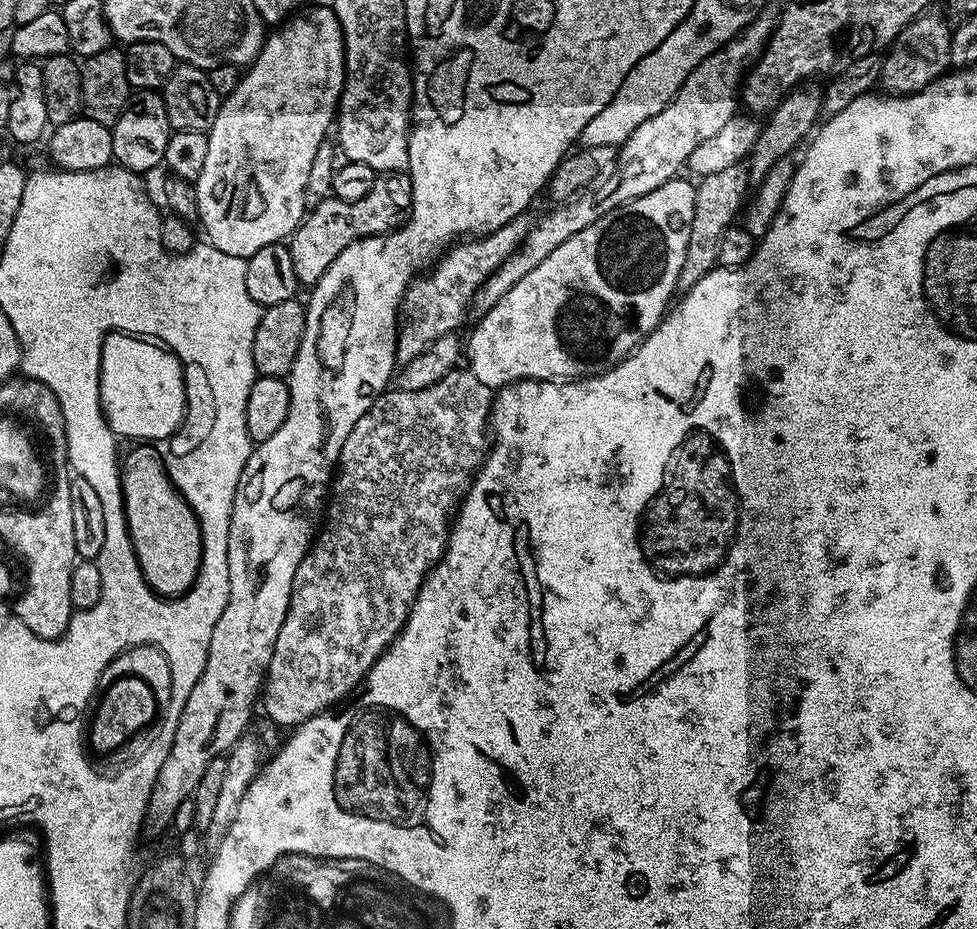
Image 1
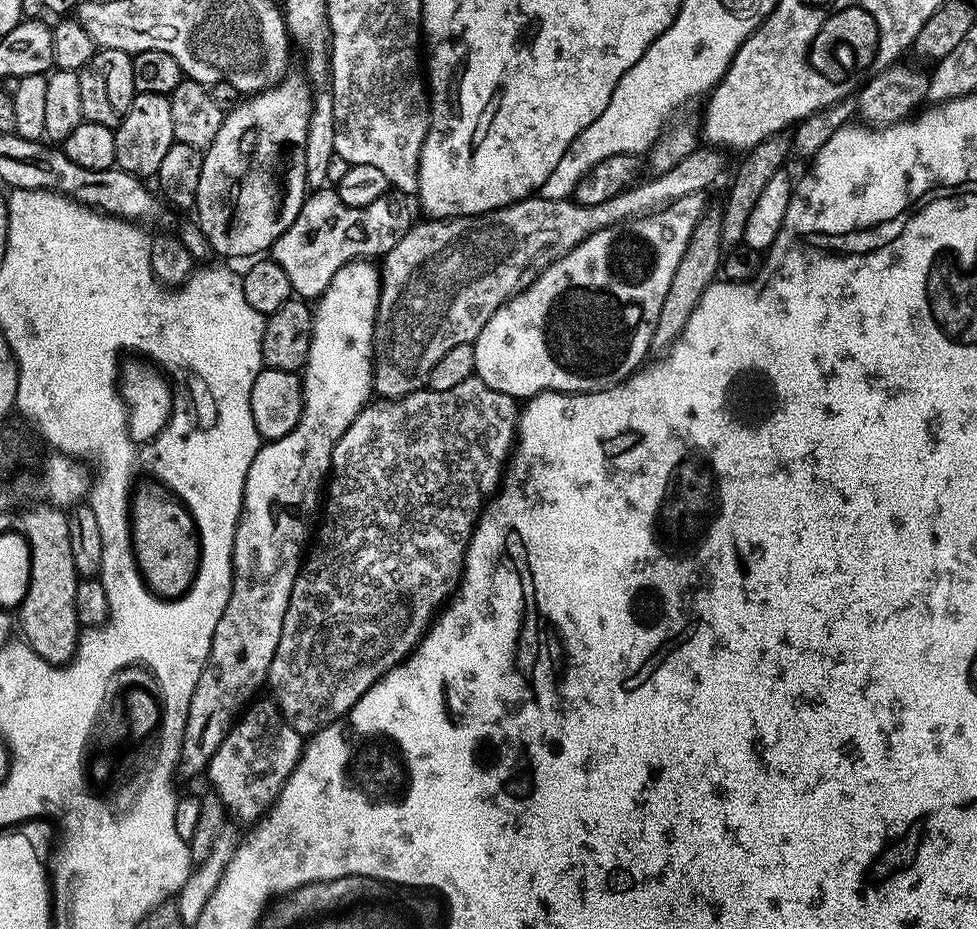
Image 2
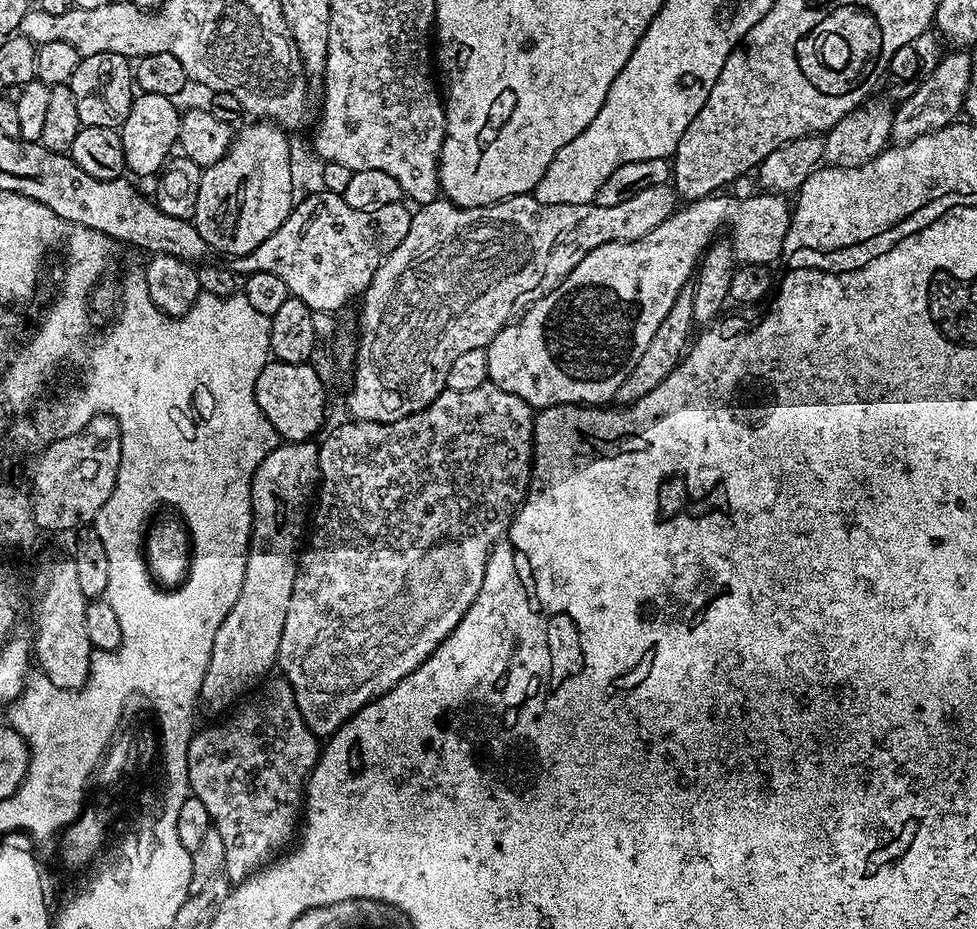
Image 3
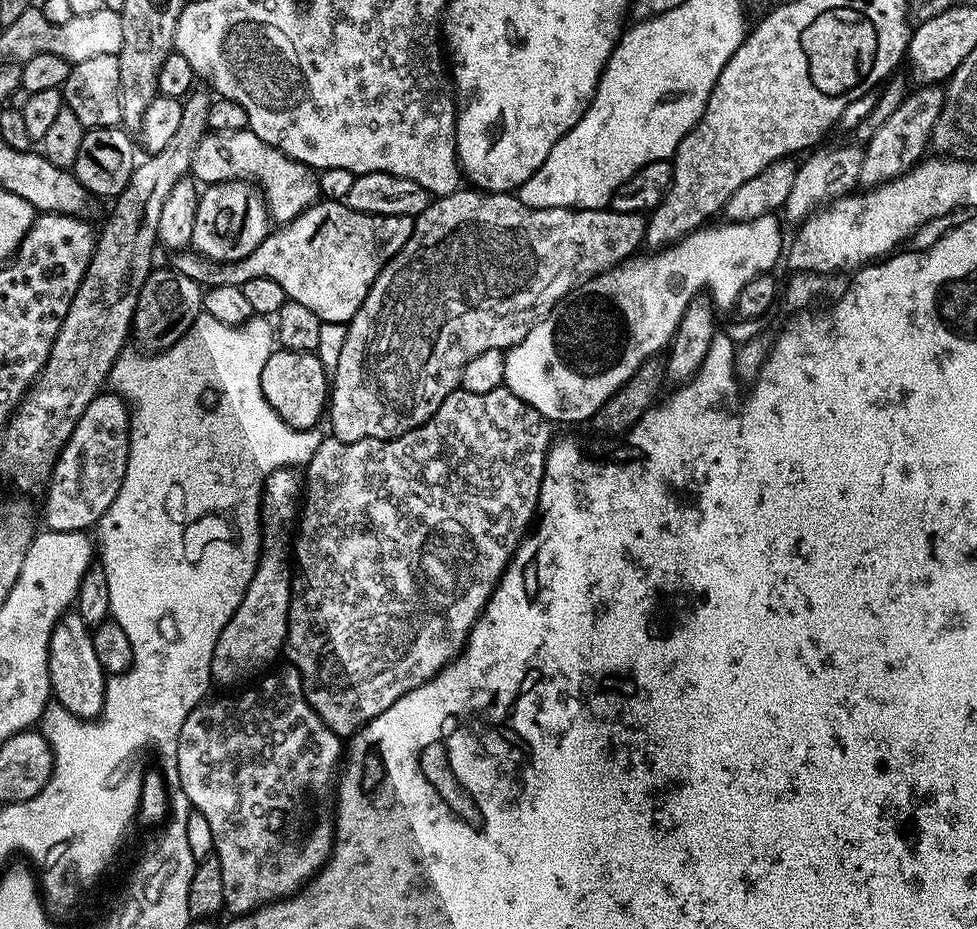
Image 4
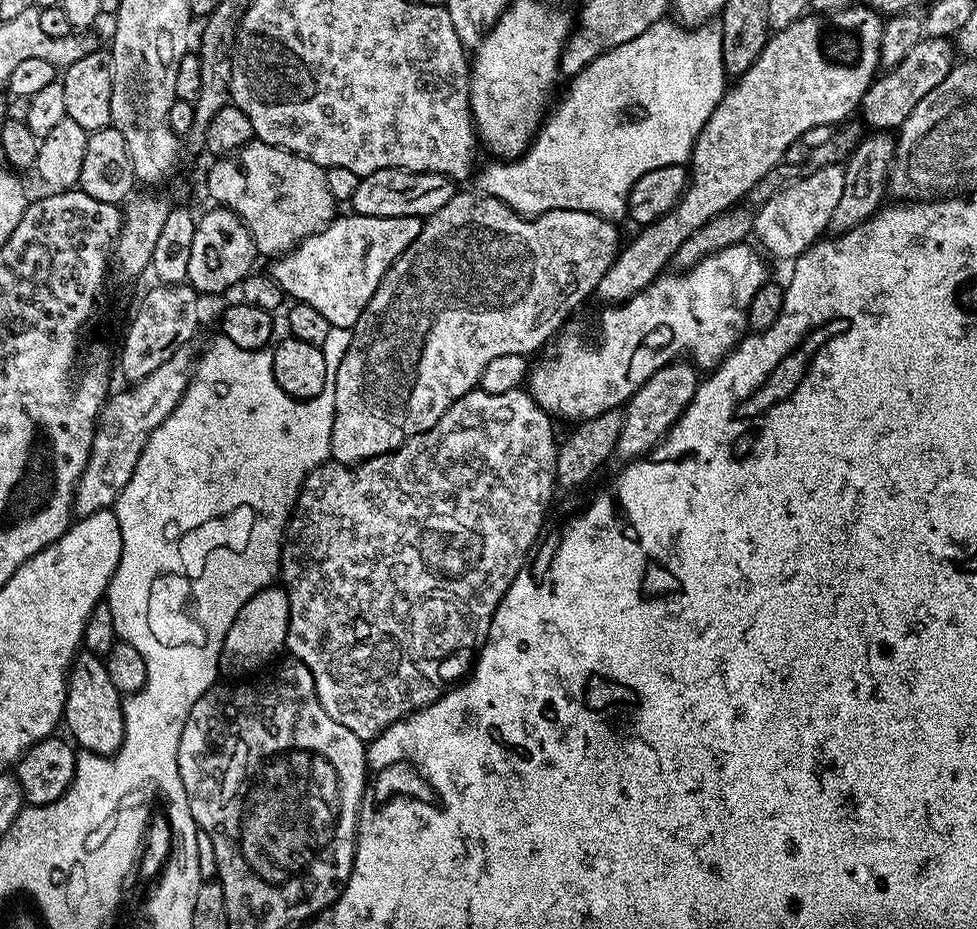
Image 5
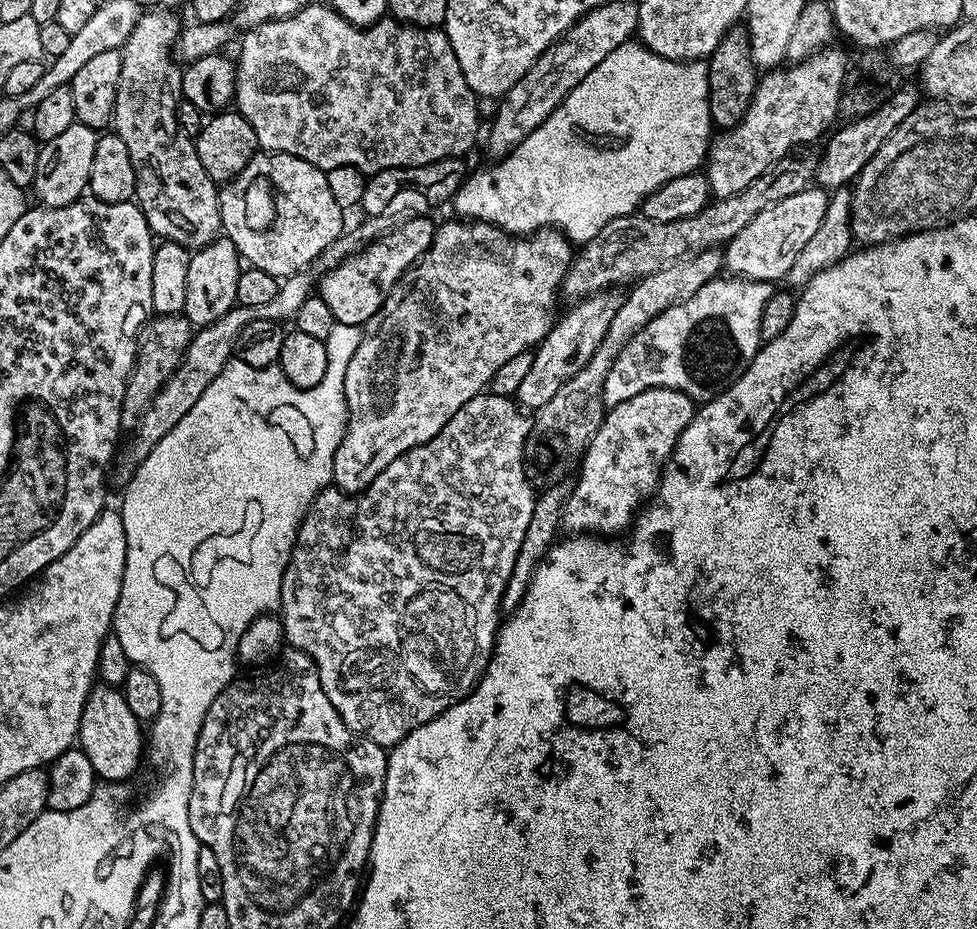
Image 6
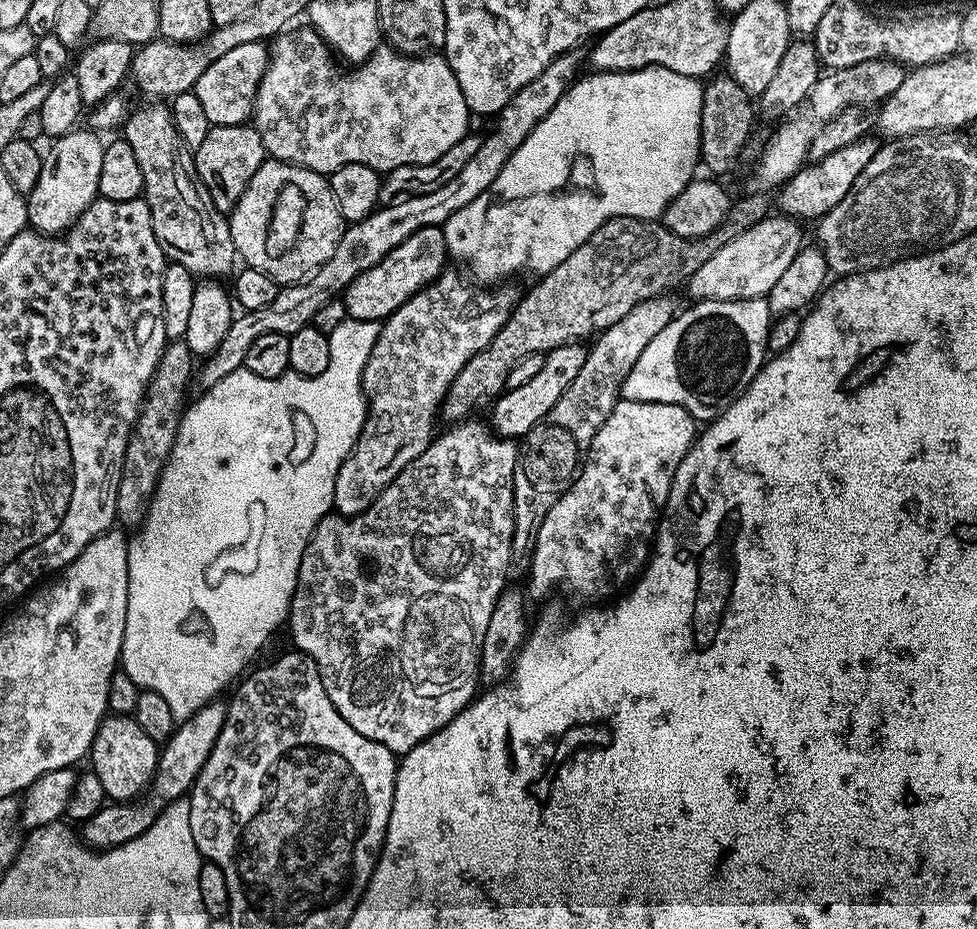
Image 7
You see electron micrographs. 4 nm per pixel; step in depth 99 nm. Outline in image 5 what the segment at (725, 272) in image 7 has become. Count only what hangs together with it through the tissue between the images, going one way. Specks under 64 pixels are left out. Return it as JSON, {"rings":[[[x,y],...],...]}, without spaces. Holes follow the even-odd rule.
{"rings":[[[844,164],[813,167],[810,172],[809,176],[780,188],[772,197],[765,199],[759,205],[760,213],[755,213],[754,240],[769,257],[772,255],[787,262],[795,261],[796,257],[825,235],[834,209],[842,199],[842,189],[846,186]]]}

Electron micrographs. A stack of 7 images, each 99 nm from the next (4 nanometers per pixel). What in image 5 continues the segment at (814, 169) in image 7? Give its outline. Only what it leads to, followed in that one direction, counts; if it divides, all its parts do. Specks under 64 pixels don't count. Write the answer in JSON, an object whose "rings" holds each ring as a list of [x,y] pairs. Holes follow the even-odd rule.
{"rings":[[[921,38],[910,50],[910,54],[906,54],[906,58],[898,62],[898,66],[887,69],[883,75],[872,81],[860,100],[858,109],[859,115],[864,115],[863,123],[877,132],[899,130],[906,118],[910,118],[910,110],[914,110],[914,106],[918,106],[918,102],[922,102],[922,98],[926,98],[926,94],[930,94],[930,90],[934,90],[938,82],[952,73],[952,48],[954,52],[953,41],[948,38]]]}

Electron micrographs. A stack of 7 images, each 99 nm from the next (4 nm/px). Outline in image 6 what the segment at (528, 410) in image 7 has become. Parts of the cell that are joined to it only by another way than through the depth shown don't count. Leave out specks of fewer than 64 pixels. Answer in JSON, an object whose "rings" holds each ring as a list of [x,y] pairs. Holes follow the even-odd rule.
{"rings":[[[605,290],[596,292],[593,296],[586,296],[577,301],[568,313],[561,315],[553,324],[552,329],[545,334],[543,340],[536,345],[532,352],[530,371],[526,378],[518,385],[515,401],[524,410],[535,410],[546,406],[590,358],[594,358],[594,350],[606,338],[606,330],[610,330],[610,322],[614,322],[614,314],[618,314],[618,306],[622,306],[625,293],[620,290]]]}

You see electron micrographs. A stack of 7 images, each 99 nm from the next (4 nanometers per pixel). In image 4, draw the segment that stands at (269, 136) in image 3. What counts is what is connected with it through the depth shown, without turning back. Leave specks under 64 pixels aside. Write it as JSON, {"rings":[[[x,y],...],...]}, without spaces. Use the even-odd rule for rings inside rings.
{"rings":[[[227,180],[221,184],[209,184],[201,191],[198,214],[194,218],[191,247],[195,251],[201,252],[206,258],[231,264],[233,260],[246,258],[246,254],[250,254],[250,250],[254,250],[264,241],[269,231],[270,217],[268,205],[264,203],[263,192],[247,180]]]}

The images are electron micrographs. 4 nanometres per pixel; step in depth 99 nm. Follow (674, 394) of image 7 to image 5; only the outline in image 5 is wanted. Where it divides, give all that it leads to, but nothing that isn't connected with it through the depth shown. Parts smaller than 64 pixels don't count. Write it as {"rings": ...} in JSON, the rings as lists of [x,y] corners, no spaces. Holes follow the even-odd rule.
{"rings":[[[751,243],[726,246],[702,258],[693,268],[673,271],[673,276],[657,276],[650,286],[622,304],[601,307],[600,325],[597,328],[592,320],[569,319],[554,337],[552,356],[546,357],[537,368],[535,365],[529,371],[526,377],[527,391],[536,400],[536,405],[549,416],[561,416],[564,420],[579,422],[609,412],[611,408],[627,405],[629,398],[644,385],[650,374],[685,354],[697,369],[719,368],[725,356],[731,354],[749,331],[748,307],[754,294],[758,294],[760,287],[769,279],[763,259],[765,257]]]}

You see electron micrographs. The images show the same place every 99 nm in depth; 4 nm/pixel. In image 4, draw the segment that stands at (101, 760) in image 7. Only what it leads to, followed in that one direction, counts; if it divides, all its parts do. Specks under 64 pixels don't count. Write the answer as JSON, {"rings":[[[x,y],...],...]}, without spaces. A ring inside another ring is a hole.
{"rings":[[[75,610],[65,612],[50,634],[48,673],[55,703],[61,704],[67,712],[80,720],[96,720],[103,712],[106,673],[98,662],[98,654],[94,654],[90,625],[82,622]]]}

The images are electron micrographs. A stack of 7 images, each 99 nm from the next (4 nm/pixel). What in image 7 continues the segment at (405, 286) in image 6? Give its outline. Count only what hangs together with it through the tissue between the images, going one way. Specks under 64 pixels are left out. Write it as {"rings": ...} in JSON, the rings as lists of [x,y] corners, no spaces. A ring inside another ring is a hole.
{"rings":[[[445,270],[428,287],[402,302],[394,314],[380,324],[378,342],[362,374],[368,417],[354,450],[344,459],[334,482],[332,508],[342,516],[362,514],[372,499],[434,439],[432,427],[454,378],[502,330],[516,307],[517,293],[504,288],[500,293],[484,286],[464,284],[465,277]]]}

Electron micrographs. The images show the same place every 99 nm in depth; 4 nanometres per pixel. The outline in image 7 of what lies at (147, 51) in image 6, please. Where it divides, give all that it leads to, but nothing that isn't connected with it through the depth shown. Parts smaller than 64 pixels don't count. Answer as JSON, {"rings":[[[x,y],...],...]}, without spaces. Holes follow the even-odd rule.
{"rings":[[[171,107],[129,111],[122,139],[134,150],[134,158],[138,158],[144,175],[142,199],[150,206],[154,234],[165,257],[173,264],[186,266],[197,278],[224,278],[220,276],[231,273],[232,263],[237,263],[238,257],[228,216],[216,209],[210,194],[197,180],[193,153],[180,139],[172,122]]]}

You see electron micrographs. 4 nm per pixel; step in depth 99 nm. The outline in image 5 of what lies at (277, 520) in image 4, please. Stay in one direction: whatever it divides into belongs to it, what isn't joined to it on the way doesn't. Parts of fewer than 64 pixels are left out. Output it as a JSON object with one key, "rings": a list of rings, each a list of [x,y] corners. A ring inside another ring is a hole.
{"rings":[[[269,586],[254,593],[250,602],[238,610],[238,618],[234,618],[230,630],[226,630],[226,642],[222,642],[220,651],[220,672],[228,678],[248,678],[261,671],[260,664],[271,665],[277,659],[275,656],[285,651],[289,622],[290,602],[283,587]]]}

